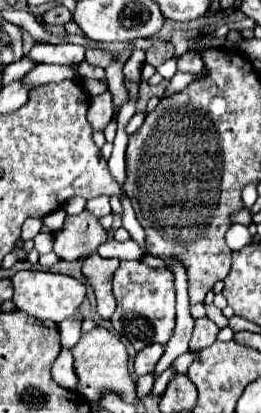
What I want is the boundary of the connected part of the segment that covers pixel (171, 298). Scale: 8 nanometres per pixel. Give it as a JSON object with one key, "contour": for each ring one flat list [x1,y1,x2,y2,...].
{"contour":[[143,260,121,262,113,276,113,294,117,298,117,310,111,316,113,328,125,336,139,352,149,344,167,344,175,328,175,276,171,270,151,268]]}

